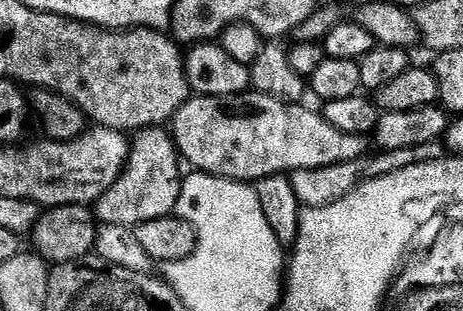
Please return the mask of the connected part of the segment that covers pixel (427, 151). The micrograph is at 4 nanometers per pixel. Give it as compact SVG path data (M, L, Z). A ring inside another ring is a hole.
M438 141L427 145L415 145L413 149L378 150L376 153L363 156L362 159L343 161L319 169L299 169L292 172L288 178L302 208L326 207L327 205L335 205L335 201L347 197L347 193L351 193L359 184L366 183L368 179L383 177L387 173L393 173L395 169L405 169L407 165L443 159L446 158L446 155L447 148L444 142Z

